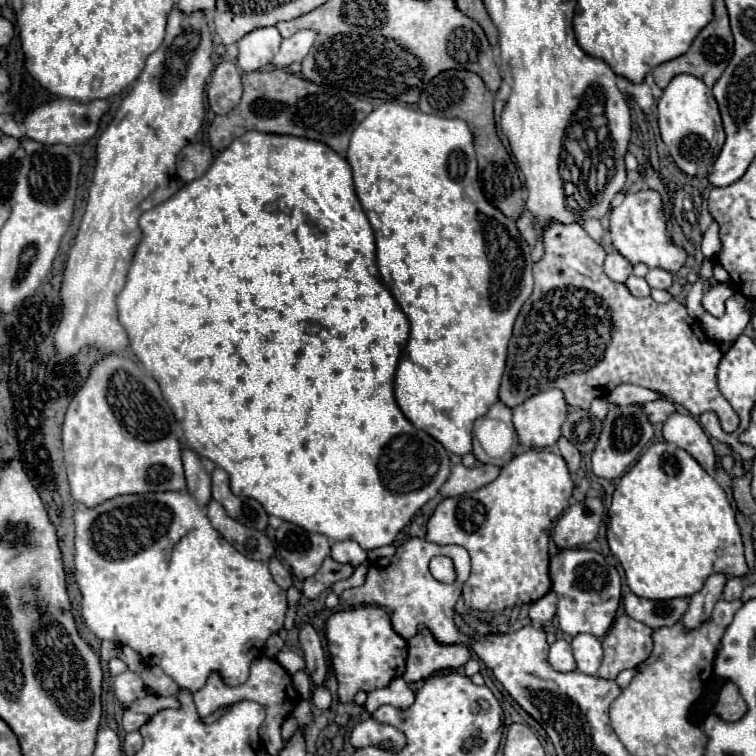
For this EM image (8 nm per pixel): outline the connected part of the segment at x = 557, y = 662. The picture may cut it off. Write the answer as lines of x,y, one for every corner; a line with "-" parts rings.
558,639
554,645
550,645
550,657
548,657
550,665
560,671
560,673
568,673
576,669
576,661
570,649
570,643
564,639

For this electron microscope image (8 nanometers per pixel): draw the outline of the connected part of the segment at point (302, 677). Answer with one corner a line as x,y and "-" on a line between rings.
298,671
298,673
292,675
292,681
294,681
294,687
298,689
298,693
304,699
308,699
308,695
310,695
310,677
308,677
308,673
306,671

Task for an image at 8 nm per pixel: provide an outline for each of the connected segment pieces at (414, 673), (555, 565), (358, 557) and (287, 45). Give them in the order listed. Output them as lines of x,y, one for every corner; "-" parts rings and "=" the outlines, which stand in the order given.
420,629
408,641
406,673
402,679
406,683
416,683
428,679
436,671
460,669
470,659
470,649
464,645
440,645
428,629
=
562,549
550,563
552,589
558,595
558,625
568,635
590,633
602,637
618,611
622,581
614,565
610,565
602,553
590,549
=
356,541
332,543
332,555
330,557
338,563
350,563
352,567
358,567
360,563
364,563
368,559
366,551
=
302,29
298,33
294,33
292,37
284,39
280,45
280,51
276,53
272,65
276,67
288,67
294,61
302,61
306,57
306,53
310,51
310,47
316,41
316,35
312,29

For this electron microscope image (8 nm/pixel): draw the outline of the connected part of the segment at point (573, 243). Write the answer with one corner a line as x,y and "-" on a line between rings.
550,221
550,225
544,227
542,241
544,257
534,263
534,293
524,303
516,319
514,335
508,347
506,371
500,385
502,403
516,407
540,391
560,389
568,407
588,409
592,399
606,397
622,383
632,383
660,393
694,417
714,411
726,433
732,433
738,427
740,419
736,411
716,385
716,371
722,351
706,337
700,321
692,319
682,303
668,301
660,305
652,297
638,299
630,295
624,283
610,281
602,271
606,257
602,245
596,243
578,223
562,225
558,221

